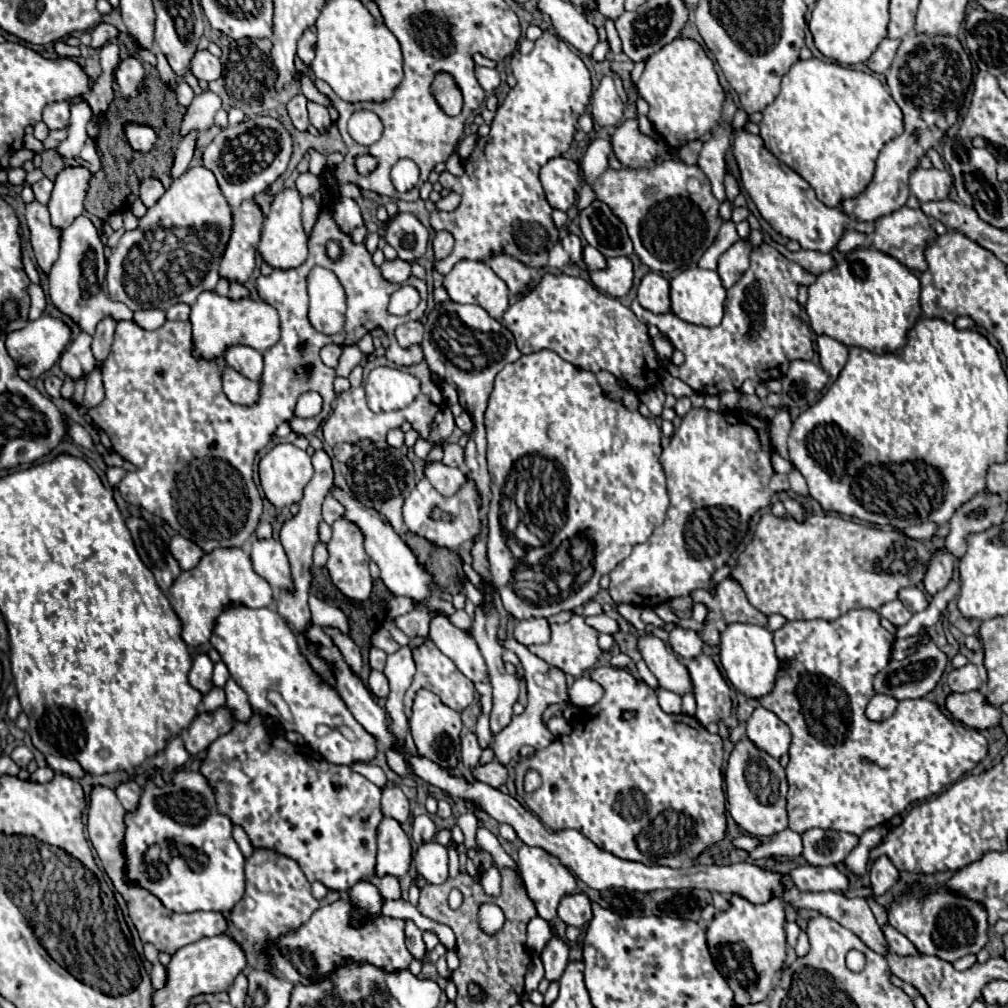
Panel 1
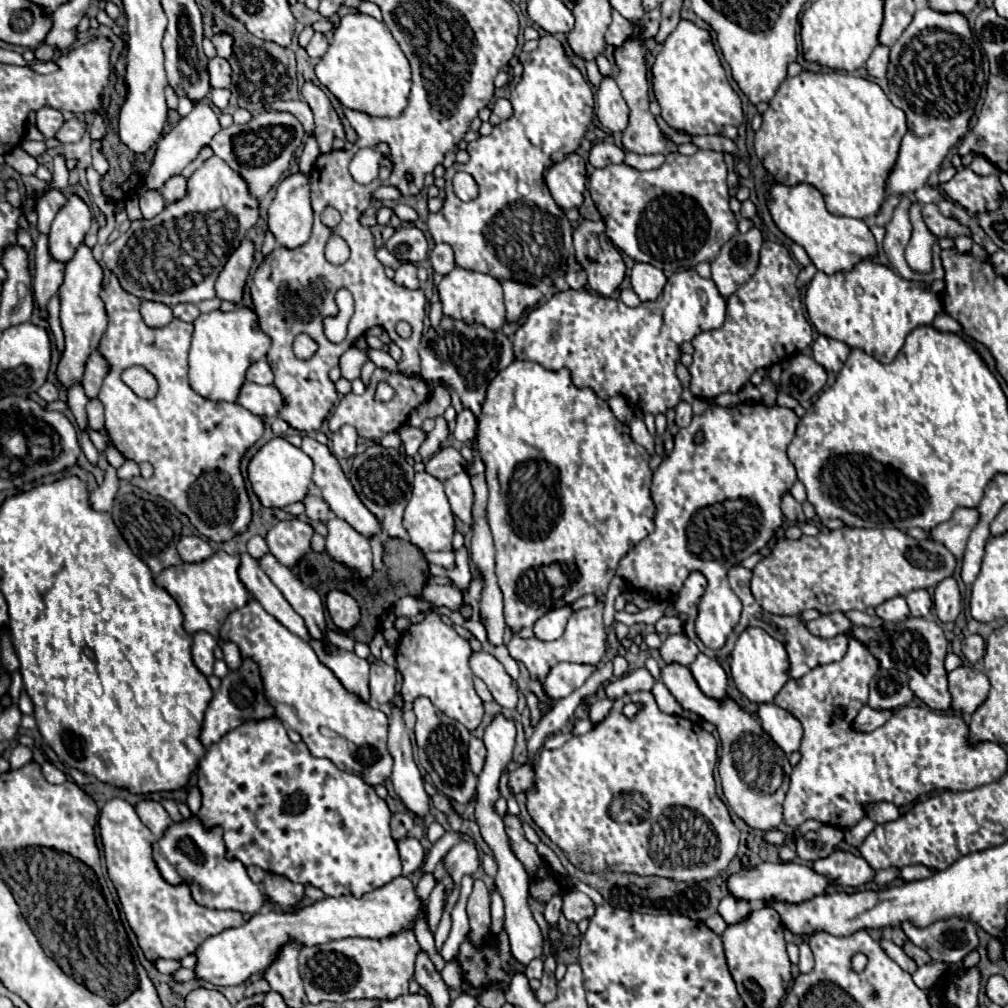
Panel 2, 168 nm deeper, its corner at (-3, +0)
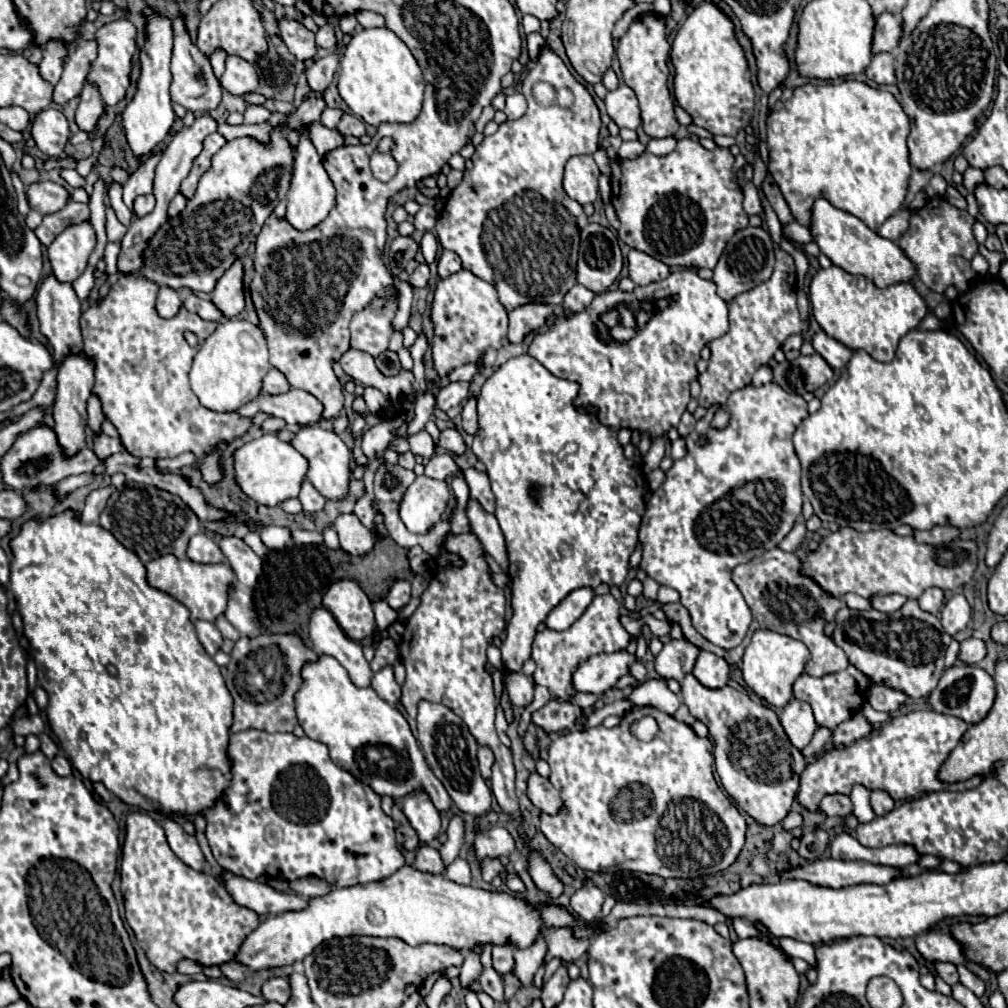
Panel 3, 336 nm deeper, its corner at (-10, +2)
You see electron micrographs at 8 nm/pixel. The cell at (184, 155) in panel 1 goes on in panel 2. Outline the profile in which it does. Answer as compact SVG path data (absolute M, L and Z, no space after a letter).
M172 176L164 184L164 188L166 188L166 190L162 190L164 202L176 202L176 200L182 200L186 196L186 180L184 180L184 176Z

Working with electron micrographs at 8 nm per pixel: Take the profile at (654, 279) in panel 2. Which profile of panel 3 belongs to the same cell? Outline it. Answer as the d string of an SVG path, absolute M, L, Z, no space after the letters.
M631 250L627 260L629 260L629 278L637 286L647 286L647 284L665 280L669 276L669 268L645 252Z

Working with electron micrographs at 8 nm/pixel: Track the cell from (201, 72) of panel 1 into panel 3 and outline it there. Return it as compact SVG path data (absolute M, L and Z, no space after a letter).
M227 56L225 62L225 72L221 76L221 86L235 94L235 96L243 96L255 90L255 86L259 84L259 80L255 78L255 68L239 58L239 56Z

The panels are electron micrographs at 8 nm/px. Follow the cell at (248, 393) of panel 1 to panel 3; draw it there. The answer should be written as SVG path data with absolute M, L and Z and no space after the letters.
M291 388L289 392L275 394L275 396L261 392L255 400L241 406L239 414L255 416L257 412L265 412L269 416L283 418L287 424L307 426L307 424L321 420L319 410L323 410L323 406L319 404L319 400L315 396L307 394L305 390Z

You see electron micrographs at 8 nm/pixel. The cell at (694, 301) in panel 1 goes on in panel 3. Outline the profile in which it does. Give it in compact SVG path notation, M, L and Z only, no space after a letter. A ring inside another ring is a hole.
M677 270L671 272L669 278L653 282L651 286L637 286L631 294L625 294L621 290L597 294L585 310L571 316L561 316L547 332L537 332L533 336L533 342L529 344L529 356L539 360L551 374L579 382L579 394L575 400L575 406L579 410L581 406L597 406L599 420L613 430L627 426L631 430L649 432L651 438L655 438L659 434L667 434L671 426L679 424L679 418L691 400L689 382L697 378L695 364L699 360L701 348L711 340L721 338L727 330L727 304L717 294L715 282L699 278L695 270ZM617 304L639 308L649 314L647 322L637 324L635 336L627 342L617 342L609 332L611 326L619 322Z

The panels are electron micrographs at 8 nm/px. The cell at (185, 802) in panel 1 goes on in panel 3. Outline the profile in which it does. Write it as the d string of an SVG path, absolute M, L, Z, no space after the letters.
M223 870L221 878L233 902L257 914L281 914L283 910L301 910L303 906L307 906L307 900L297 894L279 892L267 884L249 880L245 876L237 876L229 870Z

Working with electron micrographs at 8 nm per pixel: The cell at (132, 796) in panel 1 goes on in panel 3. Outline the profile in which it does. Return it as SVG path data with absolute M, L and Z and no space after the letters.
M163 818L161 822L167 842L171 846L171 850L177 854L177 858L181 858L187 866L195 868L195 870L203 870L205 868L205 858L203 852L195 840L195 836L187 834L183 830L183 826L171 818Z

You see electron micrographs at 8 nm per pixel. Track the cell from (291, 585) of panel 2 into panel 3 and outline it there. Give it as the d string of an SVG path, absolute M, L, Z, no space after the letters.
M323 606L311 612L309 640L313 642L313 650L317 654L327 654L327 656L337 658L341 666L347 668L355 686L363 688L371 684L373 672L369 668L369 662L363 658L361 644L347 638L343 630L339 628L337 620L333 618L333 614Z

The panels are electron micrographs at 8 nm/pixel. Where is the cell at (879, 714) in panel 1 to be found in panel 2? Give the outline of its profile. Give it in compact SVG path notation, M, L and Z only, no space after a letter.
M866 704L866 706L862 706L862 710L858 712L856 720L852 722L852 728L856 728L858 732L872 732L872 730L876 730L878 726L882 726L890 716L892 716L892 712L874 710L874 708L870 708L870 706Z

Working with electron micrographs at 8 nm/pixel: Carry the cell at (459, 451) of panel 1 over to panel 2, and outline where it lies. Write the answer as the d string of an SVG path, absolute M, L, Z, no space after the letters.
M448 446L448 448L442 448L440 452L436 452L428 462L426 462L426 468L424 468L430 476L436 476L440 482L452 478L454 474L460 474L466 470L466 462L462 458L462 454Z

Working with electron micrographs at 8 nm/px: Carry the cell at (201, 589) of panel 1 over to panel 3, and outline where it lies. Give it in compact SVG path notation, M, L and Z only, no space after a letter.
M169 554L169 556L157 558L155 562L147 562L145 568L147 568L147 580L151 586L171 594L173 598L177 598L181 604L185 604L189 608L191 622L195 622L195 620L215 622L225 612L229 592L233 588L233 580L235 580L235 574L233 574L229 562L199 564L199 562L191 562L189 558L179 560Z

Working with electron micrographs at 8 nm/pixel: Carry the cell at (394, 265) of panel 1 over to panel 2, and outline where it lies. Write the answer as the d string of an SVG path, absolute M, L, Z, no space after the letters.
M404 262L398 270L396 270L396 276L394 276L394 282L404 286L404 288L410 288L410 290L418 290L420 288L420 282L418 282L418 276L416 276L416 266L410 264L410 262Z

